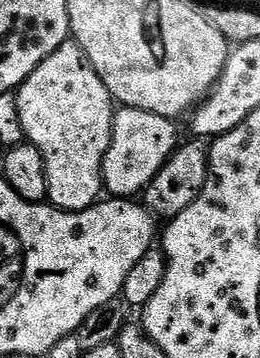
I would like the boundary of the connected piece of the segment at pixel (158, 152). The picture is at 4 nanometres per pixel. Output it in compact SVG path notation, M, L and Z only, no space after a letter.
M137 108L115 109L112 117L112 137L110 146L106 150L106 158L102 166L104 186L107 195L112 198L136 198L148 187L148 183L155 178L166 166L178 147L176 128L171 119L162 114L150 114L150 110Z

